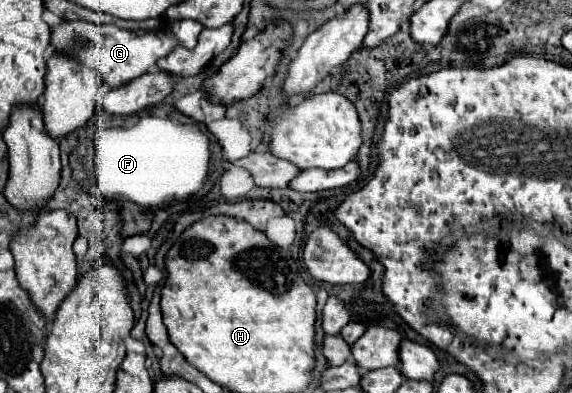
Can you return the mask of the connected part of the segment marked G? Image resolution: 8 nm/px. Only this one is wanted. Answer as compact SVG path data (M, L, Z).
M192 19L174 21L162 31L146 33L132 33L116 25L96 25L90 21L64 21L52 29L52 47L56 53L78 59L78 63L98 71L110 89L118 89L124 83L130 83L132 79L148 73L156 61L166 57L176 45L184 45L188 49L194 47L202 29L204 27Z

